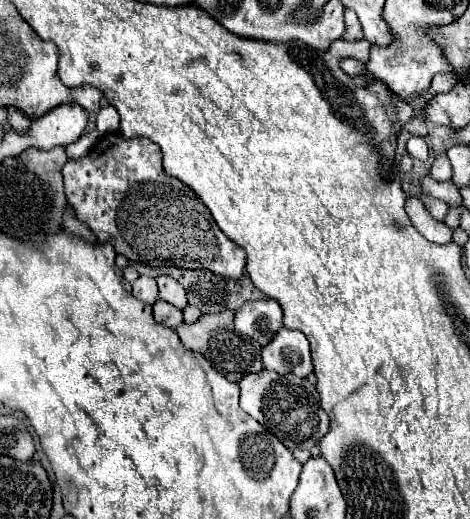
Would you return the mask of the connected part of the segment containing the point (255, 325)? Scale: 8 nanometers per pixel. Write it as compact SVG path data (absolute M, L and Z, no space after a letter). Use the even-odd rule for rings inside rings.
M262 298L256 302L246 302L234 318L234 326L244 336L256 338L260 346L266 346L270 338L282 328L282 308L276 300Z

